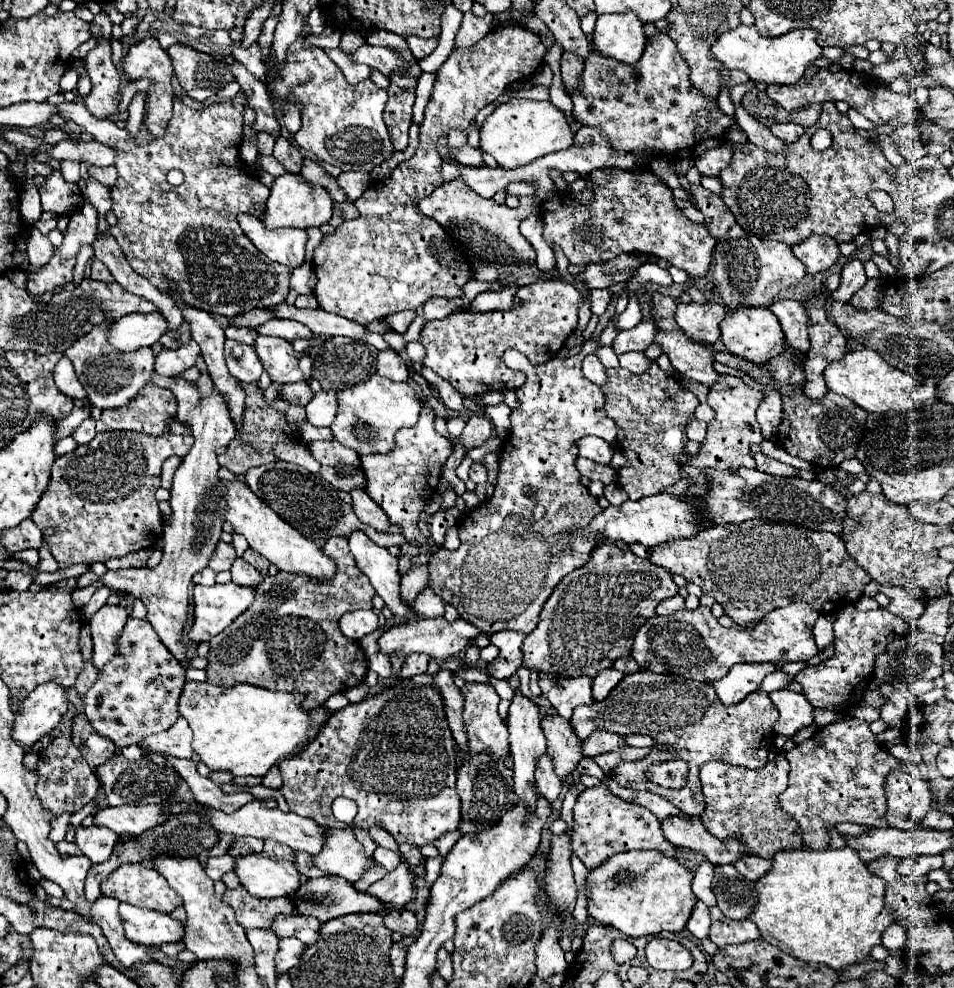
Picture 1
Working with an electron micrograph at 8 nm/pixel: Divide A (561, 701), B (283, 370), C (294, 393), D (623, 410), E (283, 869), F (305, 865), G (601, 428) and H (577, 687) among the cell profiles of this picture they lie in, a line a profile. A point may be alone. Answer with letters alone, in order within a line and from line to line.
A H
B
C
D
E
F
G

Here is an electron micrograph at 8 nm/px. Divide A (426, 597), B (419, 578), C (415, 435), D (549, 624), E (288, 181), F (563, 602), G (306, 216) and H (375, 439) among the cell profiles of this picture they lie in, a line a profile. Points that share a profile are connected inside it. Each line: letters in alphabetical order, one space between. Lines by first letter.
A
B
C
D F
E G
H

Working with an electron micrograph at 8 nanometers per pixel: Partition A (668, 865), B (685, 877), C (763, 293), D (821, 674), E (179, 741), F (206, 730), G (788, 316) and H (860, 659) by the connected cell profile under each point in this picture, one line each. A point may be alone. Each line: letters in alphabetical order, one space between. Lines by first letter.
A B
C
D H
E
F
G

